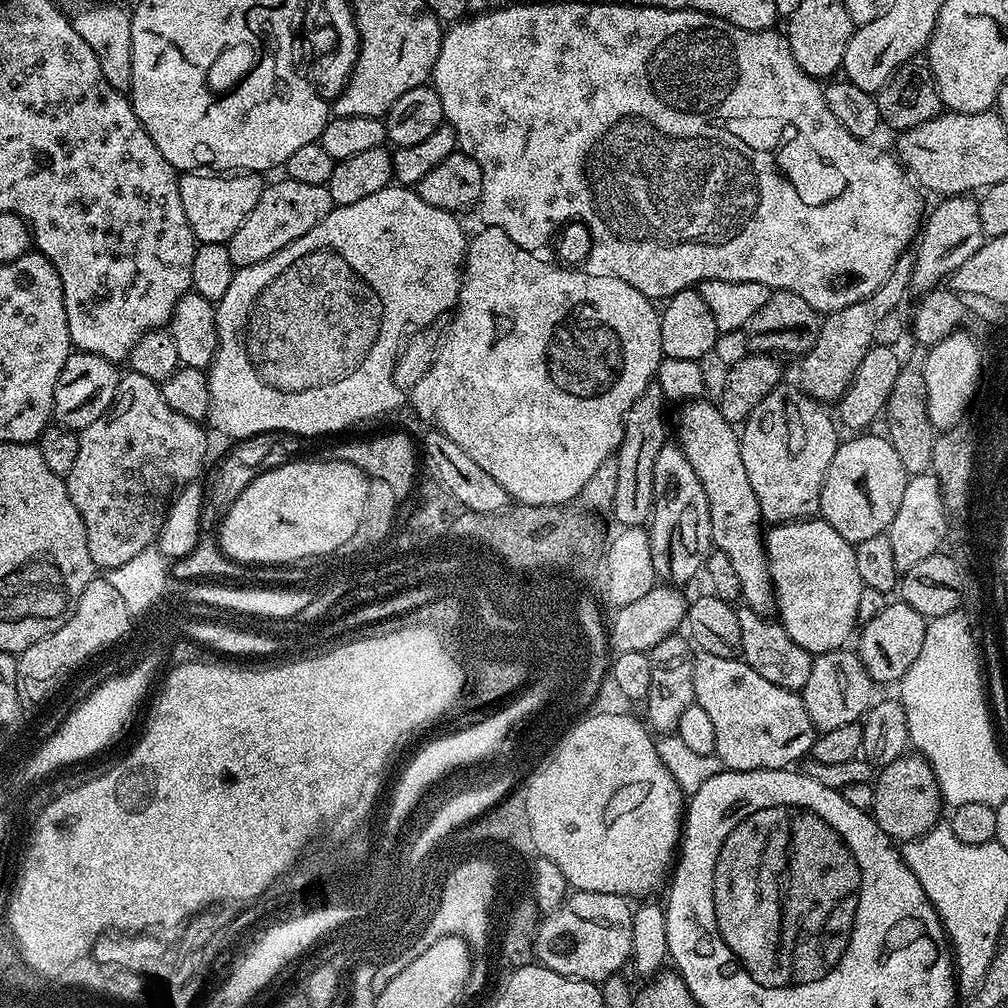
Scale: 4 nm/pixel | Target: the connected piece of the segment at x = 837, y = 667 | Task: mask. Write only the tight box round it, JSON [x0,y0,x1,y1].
[802,647,874,733]

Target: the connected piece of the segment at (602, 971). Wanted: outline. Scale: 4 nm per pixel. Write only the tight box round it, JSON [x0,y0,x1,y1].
[535,891,633,982]

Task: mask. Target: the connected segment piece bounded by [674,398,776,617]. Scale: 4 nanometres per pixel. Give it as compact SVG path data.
M693 399L679 405L674 440L689 459L706 492L712 543L715 551L726 554L734 565L743 603L759 616L771 617L776 612L776 594L772 591L768 554L764 551L765 533L762 528L760 532L762 521L758 498L754 498L746 466L742 463L740 437L737 429L722 418L719 407L706 399Z

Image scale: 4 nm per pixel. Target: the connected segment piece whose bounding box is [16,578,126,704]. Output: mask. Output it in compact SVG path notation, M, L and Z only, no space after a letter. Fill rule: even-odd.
M94 578L82 590L82 598L78 598L78 606L74 614L66 622L66 626L58 626L54 634L46 634L34 646L19 653L16 662L16 685L20 704L32 704L32 700L40 700L40 696L51 685L54 678L68 676L72 671L72 664L84 660L84 656L91 652L93 656L111 649L111 640L117 640L120 632L126 631L126 610L124 599L110 586L107 578Z

